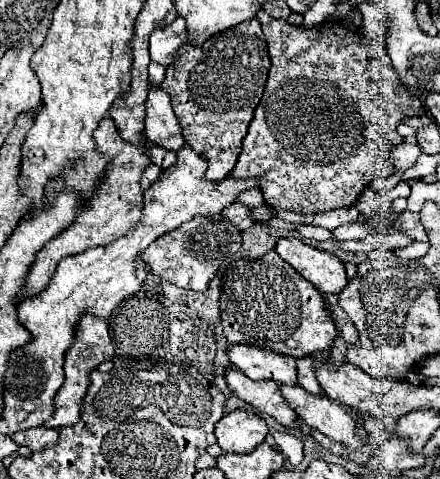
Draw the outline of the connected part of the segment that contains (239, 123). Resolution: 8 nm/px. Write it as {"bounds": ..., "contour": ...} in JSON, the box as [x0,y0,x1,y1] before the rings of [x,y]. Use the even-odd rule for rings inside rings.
{"bounds":[161,19,269,181],"contour":[[[249,19],[209,37],[201,47],[181,45],[175,61],[167,67],[161,87],[171,95],[173,111],[183,129],[183,137],[195,151],[209,159],[205,177],[211,181],[225,179],[241,153],[241,141],[253,121],[269,71],[267,43],[261,33],[261,23]]]}

